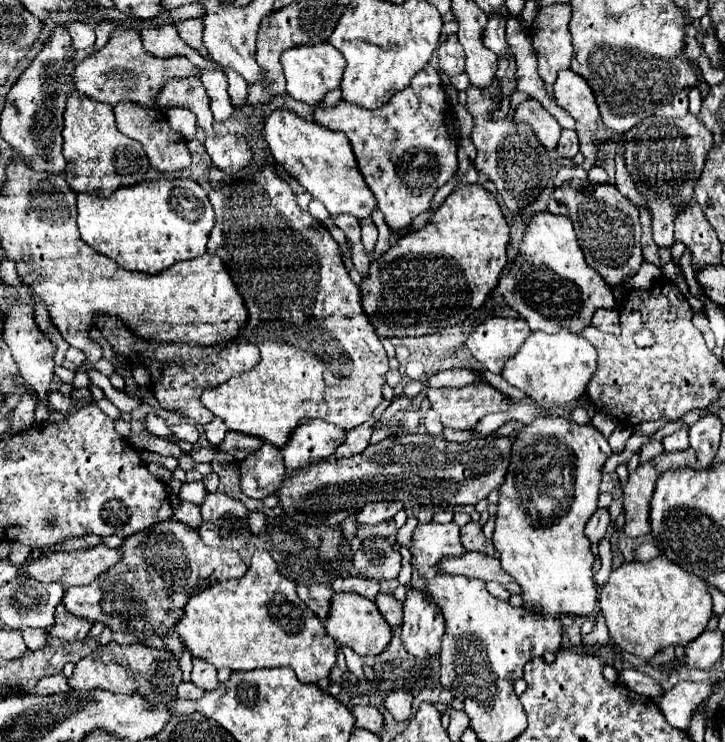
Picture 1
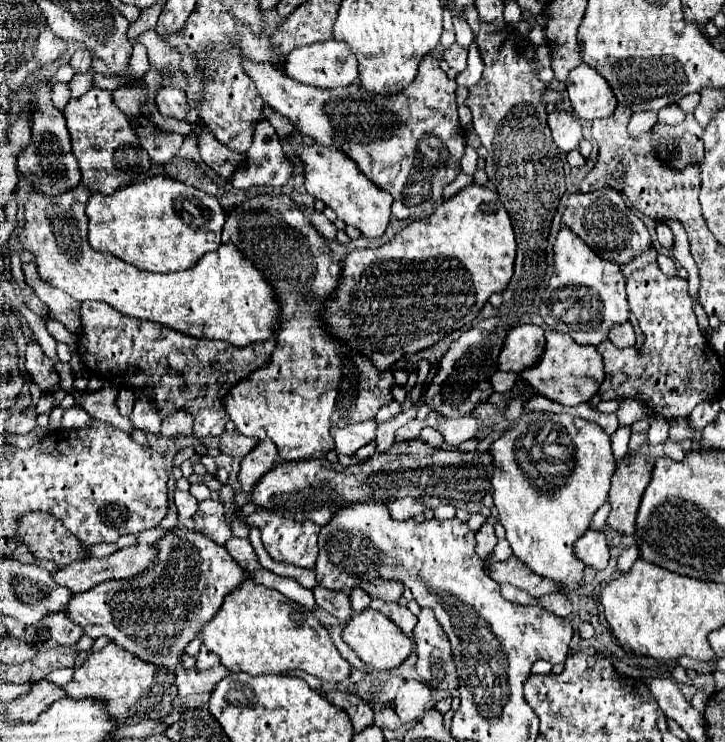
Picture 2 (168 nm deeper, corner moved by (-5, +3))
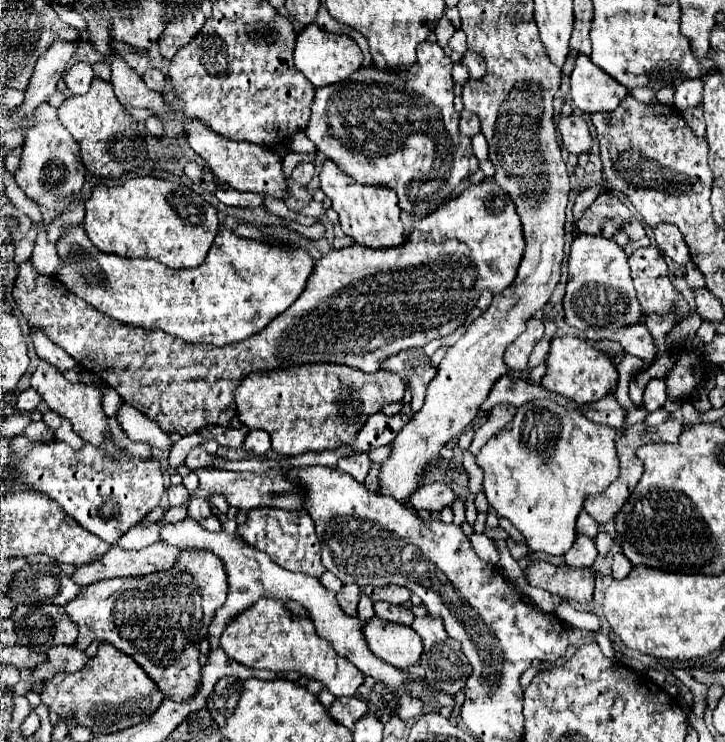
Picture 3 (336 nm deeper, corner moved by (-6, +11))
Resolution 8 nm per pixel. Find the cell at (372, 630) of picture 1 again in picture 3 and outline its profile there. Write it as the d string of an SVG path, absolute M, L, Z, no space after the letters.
M373 617L367 621L363 633L369 649L393 667L409 669L421 659L423 643L411 627L391 625L389 621L379 621L379 617Z

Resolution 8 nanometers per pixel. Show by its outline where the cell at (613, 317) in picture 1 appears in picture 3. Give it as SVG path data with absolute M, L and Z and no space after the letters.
M629 325L627 329L615 331L588 329L585 336L588 339L611 340L619 343L629 355L639 357L645 367L651 367L655 363L655 357L657 357L657 351L659 351L655 339L651 337L651 333L647 331L645 325Z

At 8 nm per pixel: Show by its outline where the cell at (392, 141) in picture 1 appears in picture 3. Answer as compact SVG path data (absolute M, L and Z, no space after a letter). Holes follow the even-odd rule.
M423 41L417 47L415 69L391 73L373 65L363 67L343 83L317 89L305 135L341 171L343 143L347 143L367 163L367 171L351 175L357 183L393 189L403 211L429 215L451 199L453 191L479 169L479 161L471 149L471 137L459 131L461 115L453 107L451 69L453 61L435 41ZM343 117L355 119L355 125L347 127L351 129L345 133L347 137L343 137Z

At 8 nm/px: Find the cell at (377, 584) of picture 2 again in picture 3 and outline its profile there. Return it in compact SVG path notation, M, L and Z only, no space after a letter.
M387 585L383 589L375 589L371 587L371 593L365 593L371 601L387 601L387 603L395 603L395 605L405 605L411 599L411 591L407 587L399 587L399 585Z

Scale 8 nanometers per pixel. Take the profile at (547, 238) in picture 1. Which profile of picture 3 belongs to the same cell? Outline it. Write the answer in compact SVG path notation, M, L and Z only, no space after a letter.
M577 235L569 255L569 283L563 299L565 321L579 333L587 329L609 329L615 331L625 325L643 321L643 311L633 287L631 269L625 251L603 237Z

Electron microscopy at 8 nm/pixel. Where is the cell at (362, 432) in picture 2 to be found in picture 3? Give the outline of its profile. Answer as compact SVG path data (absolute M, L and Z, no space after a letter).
M375 413L367 419L367 425L359 431L359 437L355 437L355 449L357 451L371 451L383 445L389 445L397 433L407 425L409 417L403 413L395 415L385 415L385 413Z

